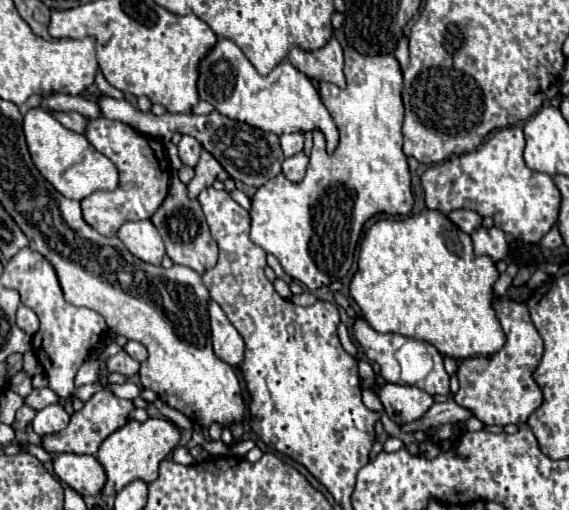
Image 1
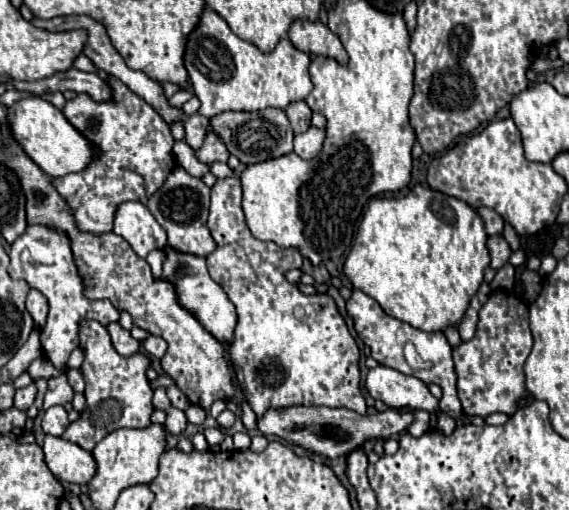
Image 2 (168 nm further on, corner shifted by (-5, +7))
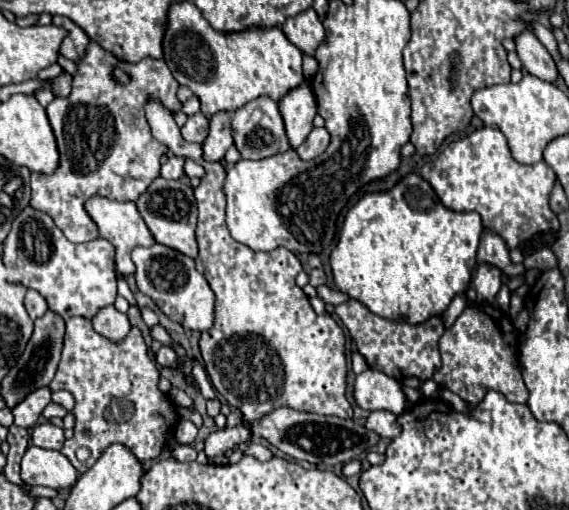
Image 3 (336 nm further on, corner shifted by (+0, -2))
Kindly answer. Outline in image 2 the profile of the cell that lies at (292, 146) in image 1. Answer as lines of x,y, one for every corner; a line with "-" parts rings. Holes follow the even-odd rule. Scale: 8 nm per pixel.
292,102
288,108
286,108
286,116
292,124
292,130
294,134
302,134
310,128
310,108
306,106
306,102

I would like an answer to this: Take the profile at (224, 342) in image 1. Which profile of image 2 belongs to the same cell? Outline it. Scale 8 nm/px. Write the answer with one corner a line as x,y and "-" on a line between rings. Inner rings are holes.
164,248
168,252
168,258
164,262
164,270
162,270
162,278
170,280
176,284
178,290
178,302
182,302
182,306
186,310
190,310
200,324
220,342
230,344
234,338
234,330
236,330
236,308
230,302
230,298
226,298
226,292
210,278
208,270
206,270
206,260
200,256
192,256
192,254
182,254
176,252
172,248

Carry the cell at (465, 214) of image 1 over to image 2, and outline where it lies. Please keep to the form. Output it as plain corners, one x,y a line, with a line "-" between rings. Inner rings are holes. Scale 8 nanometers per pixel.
476,208
476,212
480,214
480,218
484,220
484,226
486,226
486,232
488,234
500,234
502,228
504,228
504,220
492,210
492,208

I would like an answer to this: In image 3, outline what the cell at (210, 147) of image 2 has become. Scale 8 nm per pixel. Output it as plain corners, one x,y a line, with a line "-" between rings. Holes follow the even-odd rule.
219,111
211,117
211,129
209,129
209,137
203,143
203,151
205,151
205,159
213,159
213,161
221,161
225,151
233,145
233,137
231,137
231,119
233,113
231,111

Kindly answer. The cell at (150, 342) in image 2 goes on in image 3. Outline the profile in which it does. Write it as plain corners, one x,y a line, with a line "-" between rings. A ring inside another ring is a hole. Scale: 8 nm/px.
161,347
155,355
155,361
159,365
169,365
169,363
175,363
177,361
177,353
171,349
171,347

